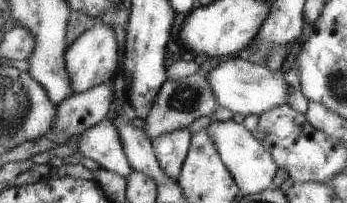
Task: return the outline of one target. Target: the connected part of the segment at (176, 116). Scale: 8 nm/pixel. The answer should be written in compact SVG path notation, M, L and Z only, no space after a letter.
M193 73L179 80L165 80L148 112L148 116L143 120L145 125L143 132L148 138L155 138L177 129L185 129L193 120L211 114L218 107L216 96L206 77Z

